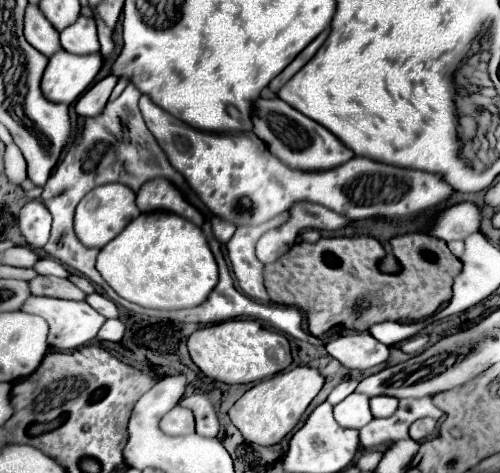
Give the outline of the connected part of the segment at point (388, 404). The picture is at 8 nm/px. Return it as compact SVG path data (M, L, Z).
M376 396L376 398L370 400L374 418L388 418L388 416L392 416L396 412L398 404L400 402L396 398L390 398L390 396Z

